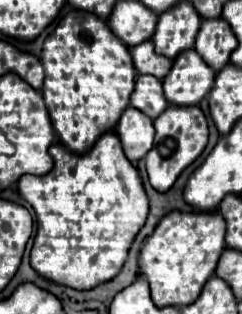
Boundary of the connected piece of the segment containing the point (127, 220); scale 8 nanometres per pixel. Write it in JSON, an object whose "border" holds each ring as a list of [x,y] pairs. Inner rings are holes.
{"border":[[[113,132],[103,134],[85,154],[73,154],[61,144],[51,146],[49,154],[55,160],[49,174],[25,174],[18,180],[19,194],[37,214],[31,266],[47,280],[91,290],[119,274],[135,234],[147,220],[149,200],[137,168],[125,158]]]}

